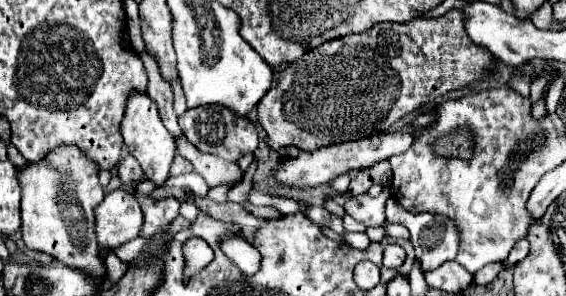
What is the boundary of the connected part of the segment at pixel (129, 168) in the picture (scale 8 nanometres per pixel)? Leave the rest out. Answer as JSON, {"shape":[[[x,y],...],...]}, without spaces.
{"shape":[[[128,156],[118,166],[118,176],[120,176],[122,184],[136,184],[136,182],[140,182],[144,178],[144,172],[142,172],[140,164],[132,156]]]}

